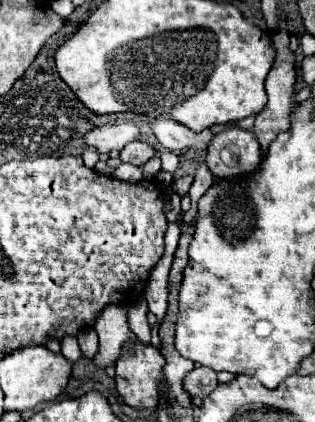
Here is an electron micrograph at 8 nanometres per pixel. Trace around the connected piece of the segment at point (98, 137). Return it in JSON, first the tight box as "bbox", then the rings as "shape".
{"bbox":[84,123,138,153],"shape":[[[120,123],[120,125],[104,125],[94,127],[84,135],[84,145],[94,147],[98,153],[122,151],[128,143],[138,139],[138,127],[134,123]]]}

